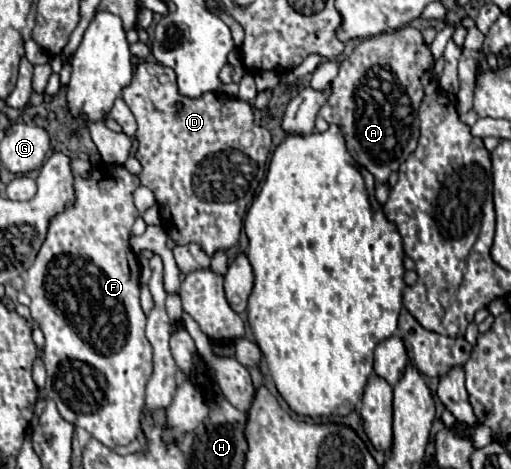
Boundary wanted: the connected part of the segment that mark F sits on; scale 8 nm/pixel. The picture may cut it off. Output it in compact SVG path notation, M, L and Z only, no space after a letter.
M113 164L93 168L87 180L75 176L77 200L51 220L45 244L27 270L25 280L25 292L31 298L31 318L45 334L43 362L47 368L47 384L43 392L57 404L59 414L67 422L85 428L109 448L129 446L137 438L141 410L145 406L145 386L153 372L153 352L145 336L145 314L139 304L139 264L129 248L129 232L139 216L133 204L137 186L137 176Z

